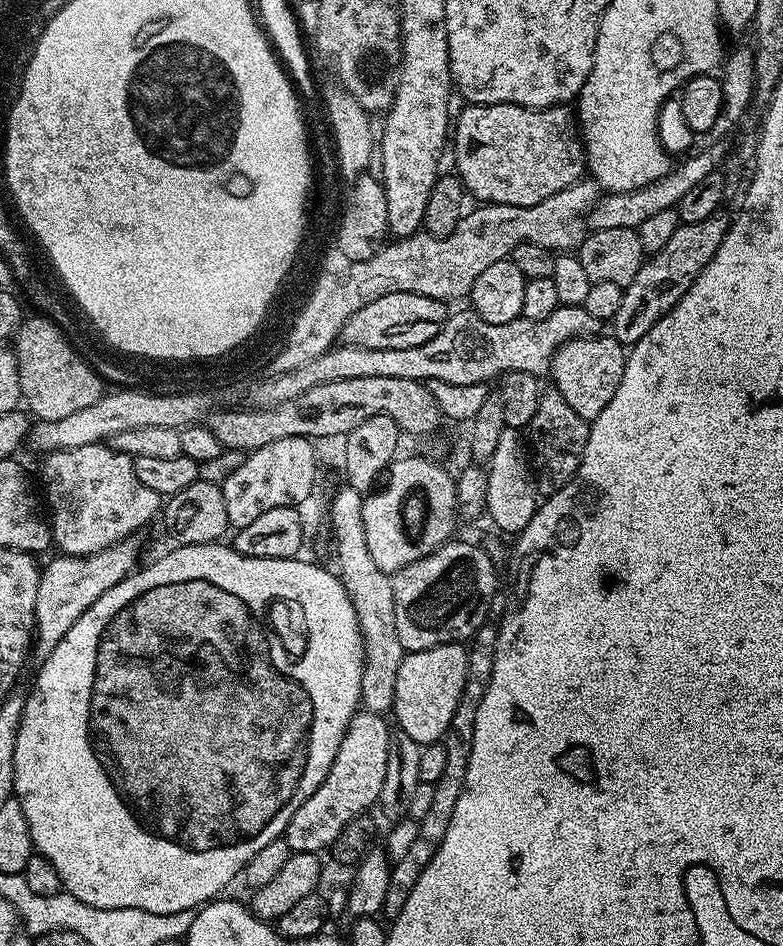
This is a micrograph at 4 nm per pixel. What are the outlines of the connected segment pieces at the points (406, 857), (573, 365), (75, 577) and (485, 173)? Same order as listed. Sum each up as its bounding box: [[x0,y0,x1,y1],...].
[[383,622,498,918],[550,334,626,421],[34,535,141,662],[450,103,586,206]]

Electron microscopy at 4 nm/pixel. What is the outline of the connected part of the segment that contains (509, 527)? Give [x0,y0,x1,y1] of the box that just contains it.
[486,426,538,534]

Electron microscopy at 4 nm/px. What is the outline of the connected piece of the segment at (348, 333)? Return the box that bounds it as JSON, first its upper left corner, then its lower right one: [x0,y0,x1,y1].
[339,294,450,350]

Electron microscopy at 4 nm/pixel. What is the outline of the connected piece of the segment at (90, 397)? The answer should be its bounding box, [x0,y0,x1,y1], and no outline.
[14,315,106,420]

